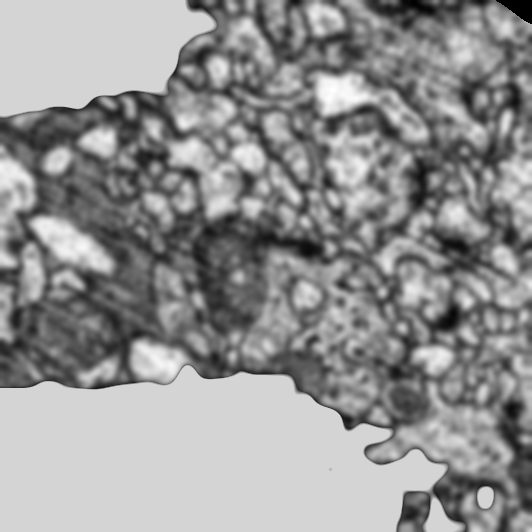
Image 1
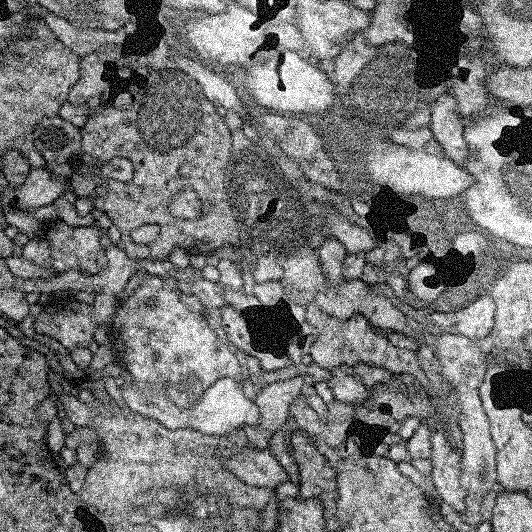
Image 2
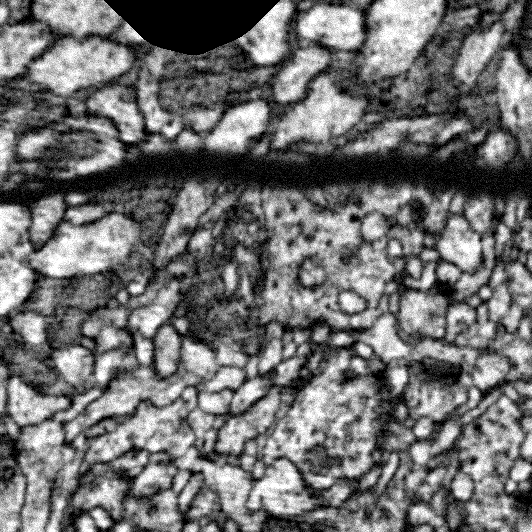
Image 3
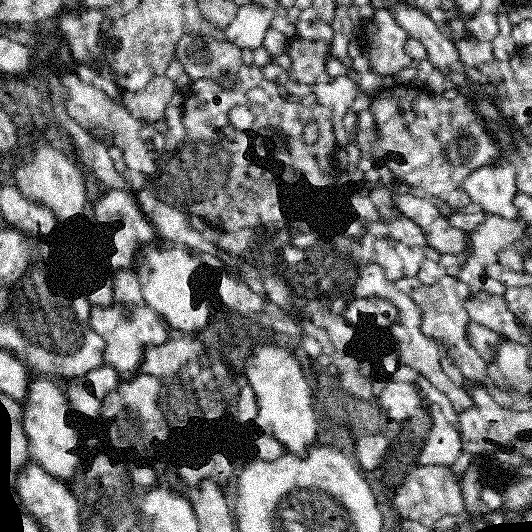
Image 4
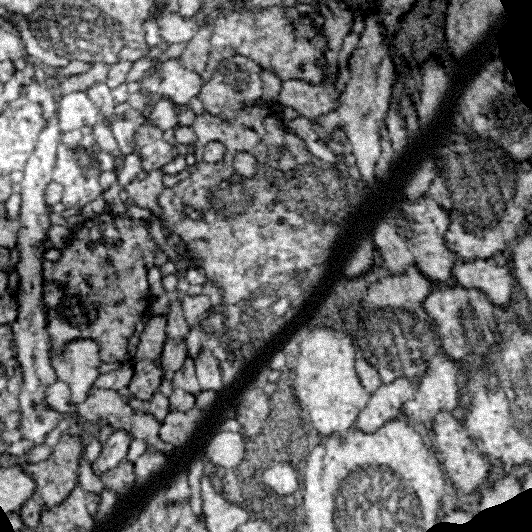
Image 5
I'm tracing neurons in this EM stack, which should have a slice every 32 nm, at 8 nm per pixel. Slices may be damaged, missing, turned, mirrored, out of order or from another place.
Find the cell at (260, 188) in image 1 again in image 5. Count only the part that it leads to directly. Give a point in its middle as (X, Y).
(207, 375)

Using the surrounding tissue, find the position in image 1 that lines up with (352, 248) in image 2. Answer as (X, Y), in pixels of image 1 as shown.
(163, 198)

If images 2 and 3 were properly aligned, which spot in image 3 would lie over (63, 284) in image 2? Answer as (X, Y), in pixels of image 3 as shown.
(437, 354)

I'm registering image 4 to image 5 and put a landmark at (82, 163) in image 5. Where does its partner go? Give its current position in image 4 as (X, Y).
(371, 39)

